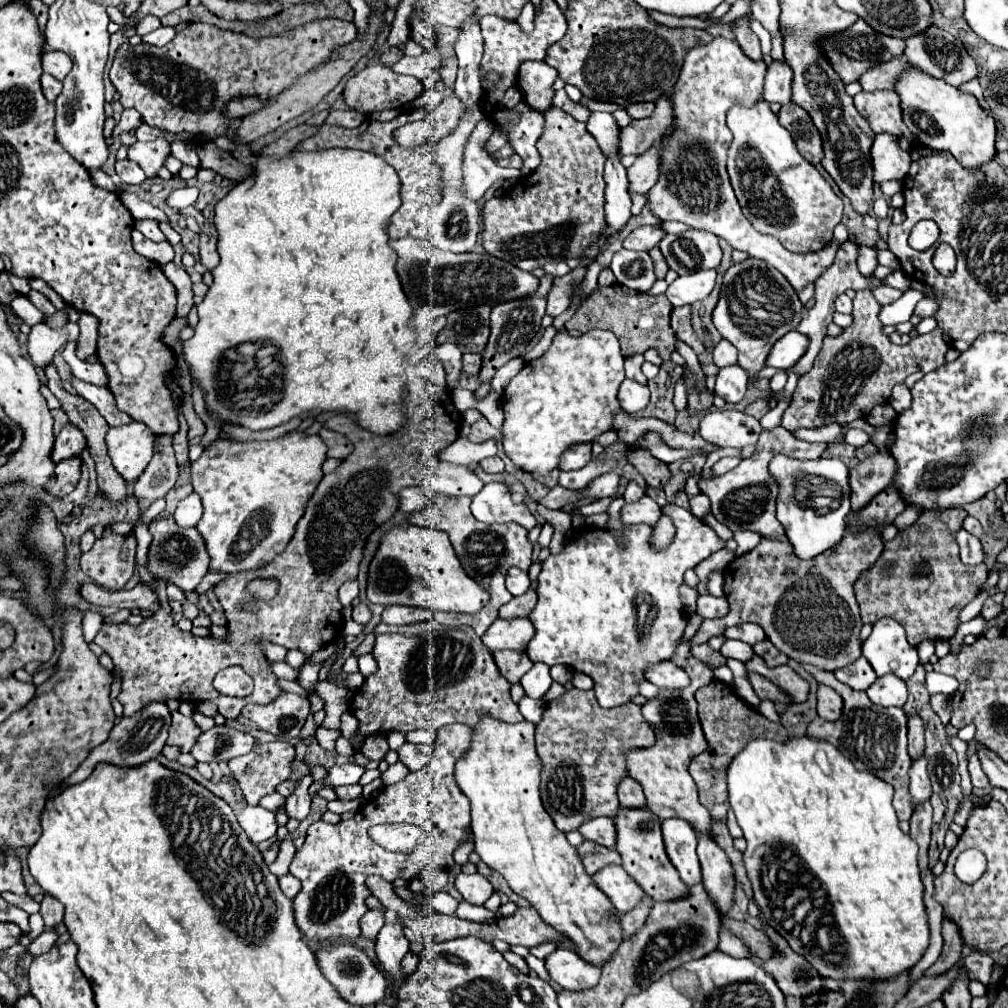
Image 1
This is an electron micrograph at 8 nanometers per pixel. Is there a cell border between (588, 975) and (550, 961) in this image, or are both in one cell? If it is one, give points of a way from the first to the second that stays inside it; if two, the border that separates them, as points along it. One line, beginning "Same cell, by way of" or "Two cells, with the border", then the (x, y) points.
Same cell, by way of (569, 969)

